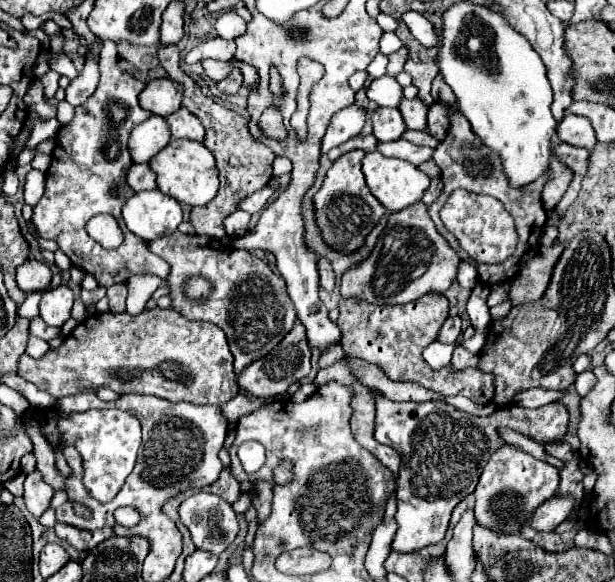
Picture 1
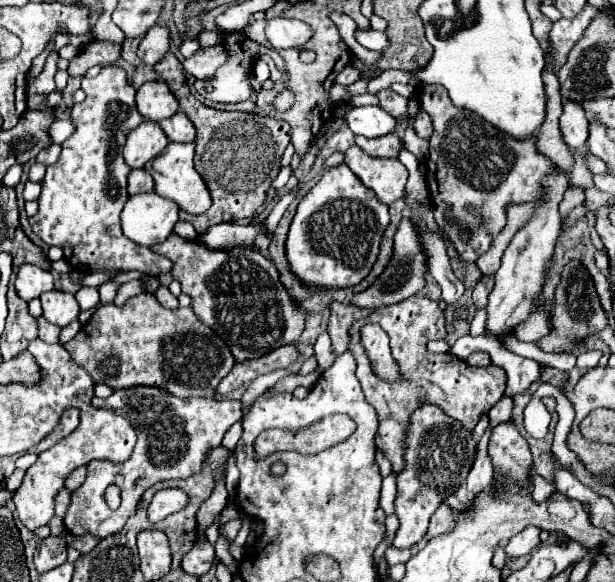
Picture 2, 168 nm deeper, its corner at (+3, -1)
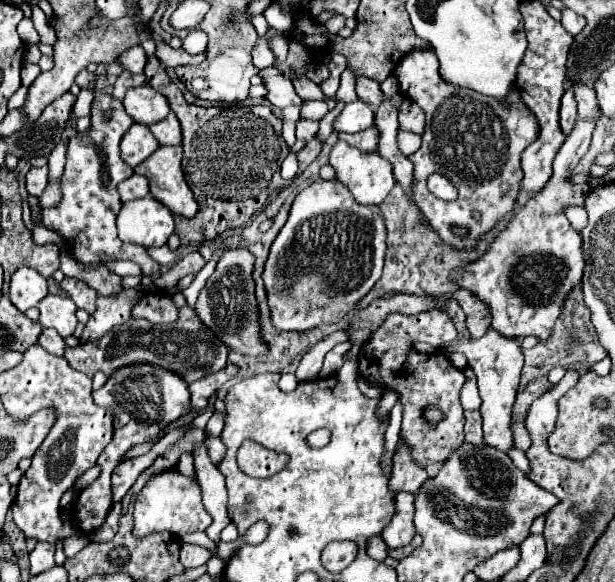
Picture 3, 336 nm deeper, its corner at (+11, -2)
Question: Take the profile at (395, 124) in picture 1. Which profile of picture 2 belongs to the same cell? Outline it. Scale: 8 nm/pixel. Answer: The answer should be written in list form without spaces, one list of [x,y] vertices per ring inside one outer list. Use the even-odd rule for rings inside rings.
[[[354,107],[346,115],[348,127],[354,131],[354,135],[364,135],[364,137],[380,137],[388,135],[396,129],[396,119],[388,115],[382,107]]]

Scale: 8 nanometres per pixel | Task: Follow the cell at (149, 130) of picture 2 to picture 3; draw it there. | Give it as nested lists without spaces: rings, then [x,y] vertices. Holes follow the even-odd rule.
[[[132,124],[130,130],[124,134],[122,142],[120,142],[120,150],[122,150],[122,158],[126,164],[130,164],[132,168],[138,166],[140,162],[144,162],[160,144],[156,142],[156,138],[152,136],[150,128],[144,124]]]

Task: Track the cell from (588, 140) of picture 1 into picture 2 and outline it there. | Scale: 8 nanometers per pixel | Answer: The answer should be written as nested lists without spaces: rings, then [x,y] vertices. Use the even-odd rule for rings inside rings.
[[[564,101],[564,111],[560,117],[560,131],[564,137],[564,143],[570,149],[584,147],[588,141],[588,119],[580,103]]]

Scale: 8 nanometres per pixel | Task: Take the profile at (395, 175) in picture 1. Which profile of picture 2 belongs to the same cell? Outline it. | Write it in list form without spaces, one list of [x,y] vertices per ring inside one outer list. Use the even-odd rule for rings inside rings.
[[[354,145],[346,151],[344,163],[368,189],[376,193],[378,201],[382,201],[384,205],[390,205],[392,201],[404,197],[408,169],[398,159],[370,157]]]

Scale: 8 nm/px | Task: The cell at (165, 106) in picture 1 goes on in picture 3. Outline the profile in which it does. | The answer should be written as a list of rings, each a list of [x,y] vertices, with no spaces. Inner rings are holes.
[[[150,84],[130,88],[122,104],[134,122],[146,124],[146,126],[164,120],[164,116],[170,112],[166,98],[160,92],[156,92]]]

